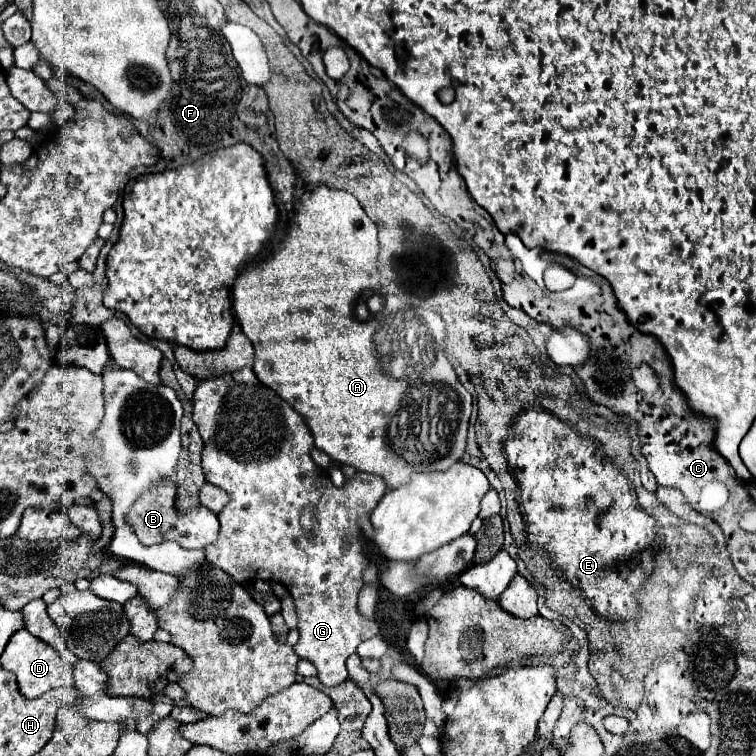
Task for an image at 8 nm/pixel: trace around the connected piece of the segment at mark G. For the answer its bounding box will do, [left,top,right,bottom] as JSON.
[193,369,387,687]

